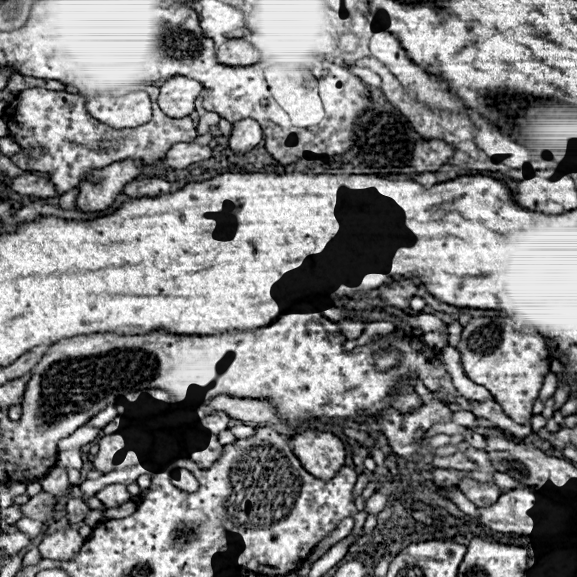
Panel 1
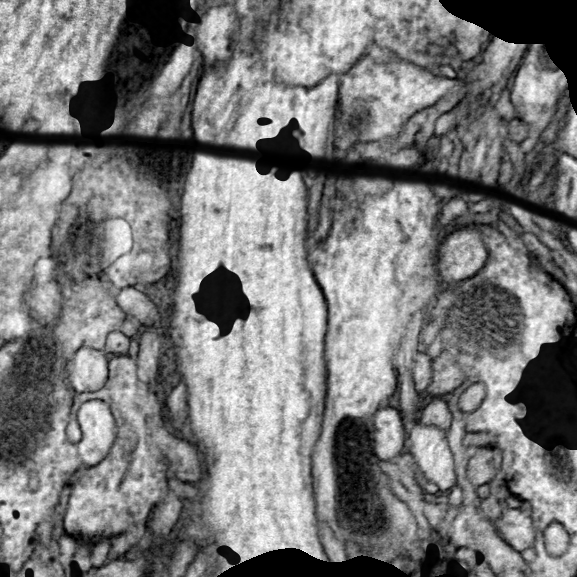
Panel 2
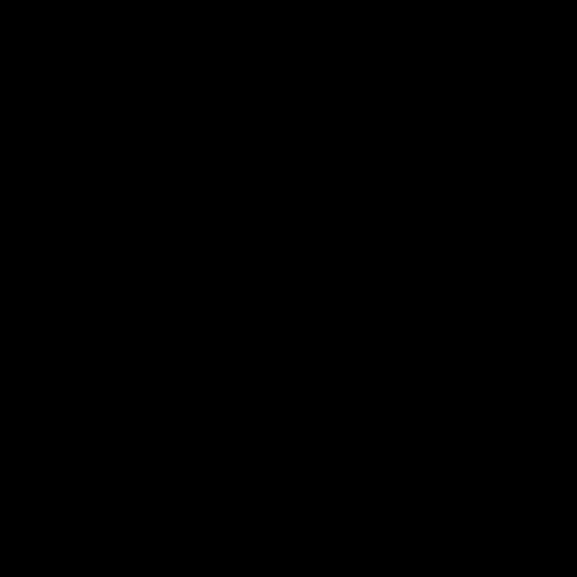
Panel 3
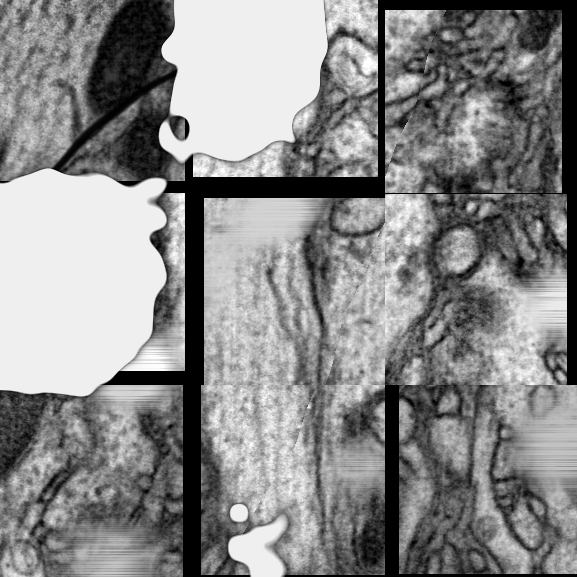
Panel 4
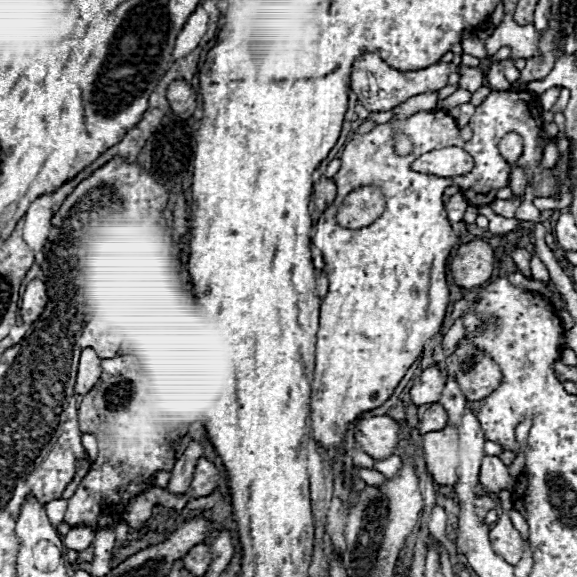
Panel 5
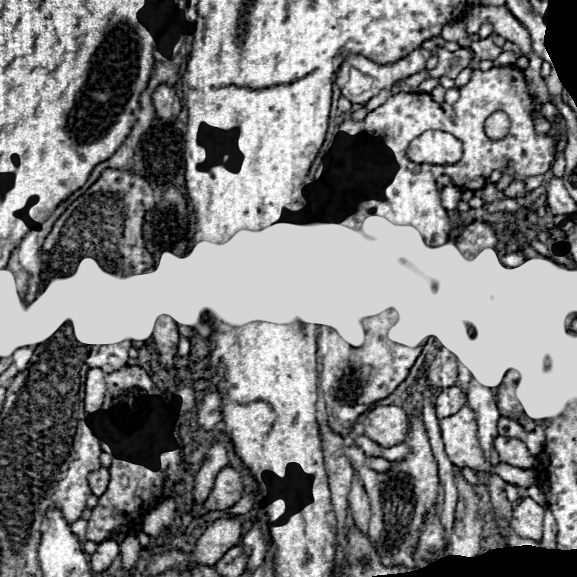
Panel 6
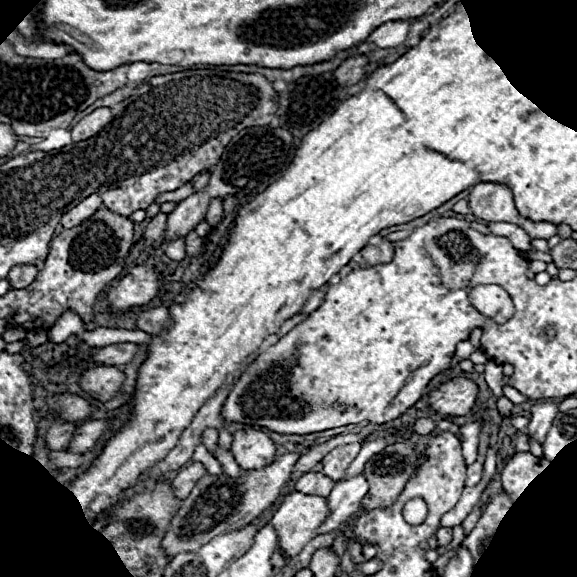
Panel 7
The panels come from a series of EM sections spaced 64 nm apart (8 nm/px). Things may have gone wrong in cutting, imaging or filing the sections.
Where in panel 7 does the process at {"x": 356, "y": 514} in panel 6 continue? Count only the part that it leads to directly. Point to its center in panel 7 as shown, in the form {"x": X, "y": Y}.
{"x": 182, "y": 485}

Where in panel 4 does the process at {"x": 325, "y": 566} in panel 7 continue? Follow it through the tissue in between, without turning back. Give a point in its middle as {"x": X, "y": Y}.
{"x": 504, "y": 464}

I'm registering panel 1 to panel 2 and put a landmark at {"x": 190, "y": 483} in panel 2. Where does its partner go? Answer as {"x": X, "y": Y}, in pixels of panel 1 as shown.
{"x": 77, "y": 211}

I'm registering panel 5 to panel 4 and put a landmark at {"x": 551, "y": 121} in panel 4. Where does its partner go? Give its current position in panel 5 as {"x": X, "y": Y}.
{"x": 568, "y": 128}

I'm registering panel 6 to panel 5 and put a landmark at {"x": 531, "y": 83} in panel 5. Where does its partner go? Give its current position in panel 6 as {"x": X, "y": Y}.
{"x": 510, "y": 60}

